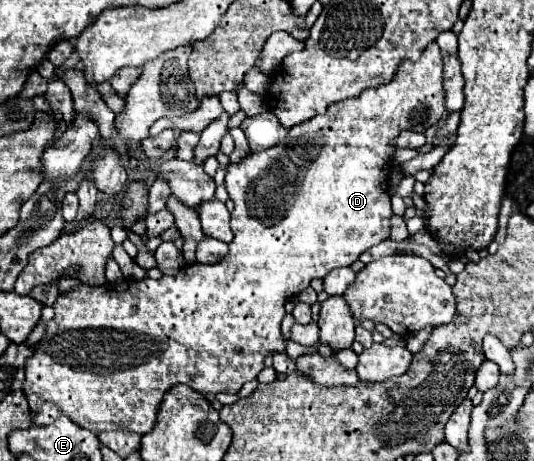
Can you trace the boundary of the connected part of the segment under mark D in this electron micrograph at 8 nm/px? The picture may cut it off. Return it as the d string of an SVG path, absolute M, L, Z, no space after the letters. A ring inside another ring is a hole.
M432 42L432 48L426 48L420 56L420 60L402 60L398 66L394 78L388 84L364 90L358 98L342 100L338 104L332 104L326 114L318 114L302 124L296 124L290 128L284 142L280 142L274 148L268 148L258 154L248 154L238 164L230 164L226 172L226 190L230 194L230 200L234 202L232 212L232 230L234 240L230 242L230 252L224 260L216 264L186 264L180 268L176 276L162 276L160 280L124 280L122 284L104 284L104 286L86 286L80 284L76 290L70 290L66 294L60 294L60 298L52 304L54 318L46 324L44 338L36 344L36 352L26 360L26 382L24 382L24 394L28 398L28 404L34 412L34 424L50 424L62 414L72 418L78 426L84 426L96 434L104 430L130 430L136 434L146 434L154 428L158 410L162 404L164 394L176 386L176 384L188 384L200 394L218 394L228 392L236 394L244 382L254 380L258 372L264 368L264 356L284 350L284 340L280 338L280 324L284 318L284 304L288 298L298 296L304 288L310 286L314 278L324 278L330 270L340 266L350 266L358 260L358 256L380 244L390 236L390 218L392 218L392 206L390 206L390 190L388 188L388 172L390 172L390 156L394 152L394 146L390 144L402 130L414 130L414 132L426 132L430 126L434 126L442 112L444 112L444 86L442 86L442 52L436 42Z

